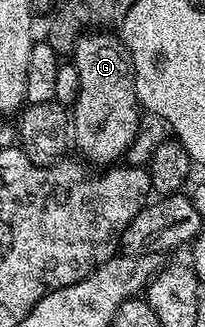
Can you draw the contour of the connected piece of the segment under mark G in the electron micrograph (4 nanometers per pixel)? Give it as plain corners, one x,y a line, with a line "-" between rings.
91,30
79,38
72,53
76,74
80,74
80,94
72,106
72,140
91,165
102,164
94,166
110,166
125,157
140,119
130,51
117,35
110,35
114,34

